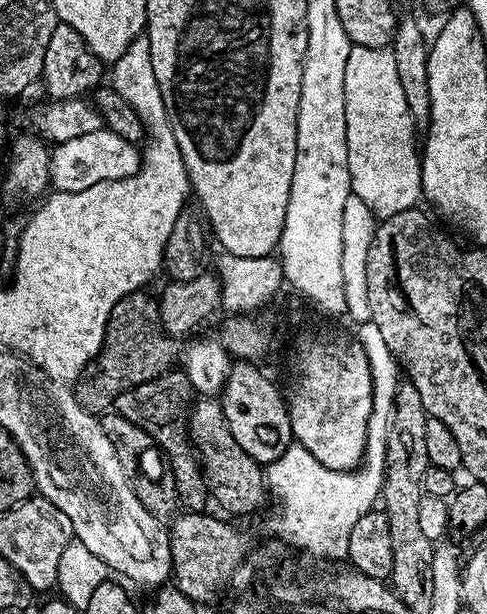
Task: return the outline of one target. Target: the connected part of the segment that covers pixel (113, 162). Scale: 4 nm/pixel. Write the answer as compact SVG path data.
M103 127L96 132L89 132L88 135L54 145L51 153L50 185L58 193L76 194L101 182L135 175L141 166L142 155L138 147Z

